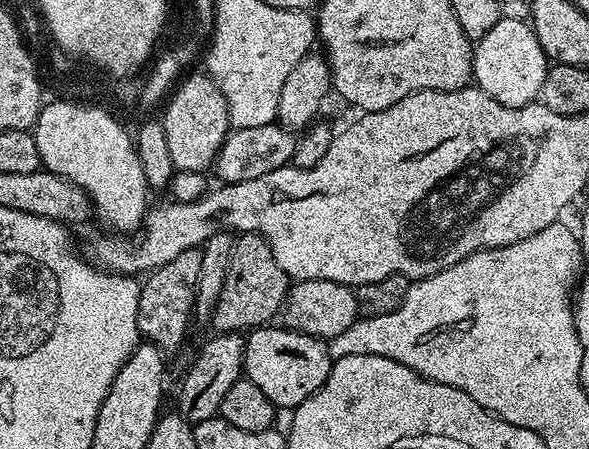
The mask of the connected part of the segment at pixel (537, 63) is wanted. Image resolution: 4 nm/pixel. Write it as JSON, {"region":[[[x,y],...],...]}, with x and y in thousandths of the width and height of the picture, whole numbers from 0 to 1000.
{"region":[[[852,40],[827,73],[827,82],[808,89],[803,107],[801,183],[817,196],[827,216],[847,225],[847,234],[886,238],[917,214],[925,165],[935,147],[915,82],[908,82],[903,58],[891,47]]]}

